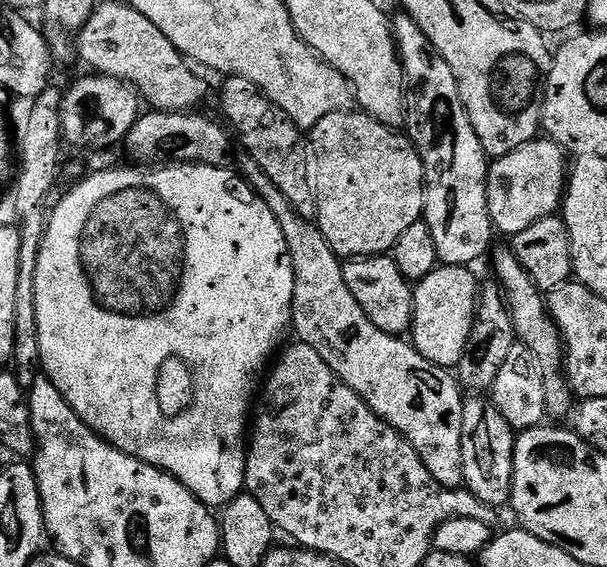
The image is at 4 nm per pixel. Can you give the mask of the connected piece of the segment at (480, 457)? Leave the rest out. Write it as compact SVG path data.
M481 395L465 397L463 407L463 475L464 488L471 491L477 499L494 507L508 506L513 495L513 443L515 431L499 415L492 400Z

